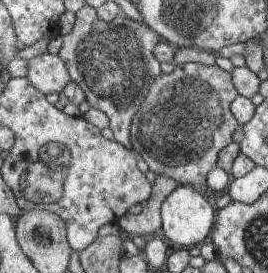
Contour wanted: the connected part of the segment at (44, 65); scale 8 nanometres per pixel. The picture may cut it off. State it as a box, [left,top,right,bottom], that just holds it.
[28,54,71,95]

